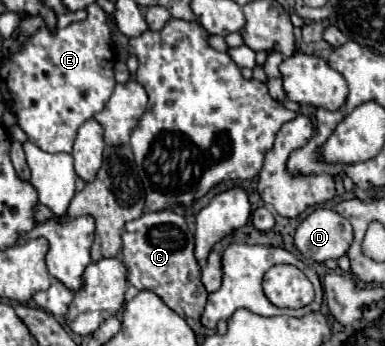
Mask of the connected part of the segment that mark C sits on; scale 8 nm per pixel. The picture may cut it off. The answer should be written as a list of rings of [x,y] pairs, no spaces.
[[[173,211],[143,213],[139,219],[129,221],[123,229],[123,265],[127,267],[127,283],[135,289],[155,291],[161,301],[177,315],[201,319],[207,305],[207,291],[201,283],[201,267],[195,259],[195,237],[187,229],[185,219]]]

